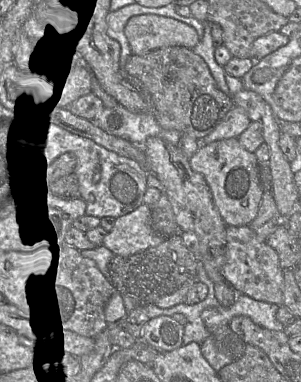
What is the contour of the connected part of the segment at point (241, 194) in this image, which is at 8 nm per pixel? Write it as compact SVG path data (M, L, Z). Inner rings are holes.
M237 138L200 145L189 159L191 169L205 179L213 203L227 226L249 226L257 216L264 192L259 176L259 163L254 153L244 149Z

